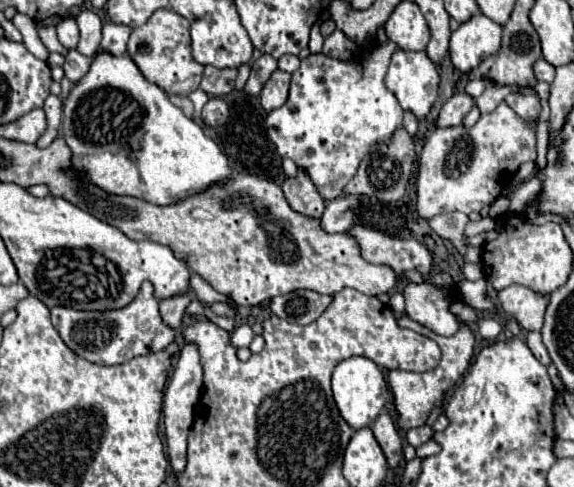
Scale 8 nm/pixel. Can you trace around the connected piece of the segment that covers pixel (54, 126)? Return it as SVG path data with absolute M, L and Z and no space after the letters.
M48 96L46 102L44 102L44 112L46 112L46 118L48 118L48 130L46 134L36 142L40 148L46 148L58 134L60 130L60 122L62 122L62 102L58 100L58 96Z

